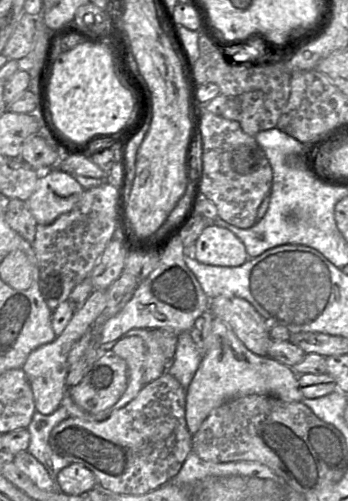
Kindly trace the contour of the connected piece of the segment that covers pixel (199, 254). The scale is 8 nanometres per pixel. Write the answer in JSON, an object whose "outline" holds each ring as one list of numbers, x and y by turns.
{"outline":[[218,225,206,226,193,246,194,258,204,264,240,266,248,260,243,242,230,230]]}

